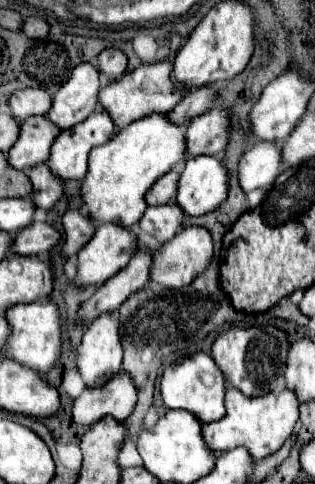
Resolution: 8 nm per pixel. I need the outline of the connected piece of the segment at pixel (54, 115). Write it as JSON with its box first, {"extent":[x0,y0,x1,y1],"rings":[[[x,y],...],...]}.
{"extent":[47,62,99,130],"rings":[[[81,62],[71,78],[53,96],[53,106],[47,114],[49,120],[61,126],[61,130],[83,122],[97,108],[99,94],[99,68],[91,62]]]}

